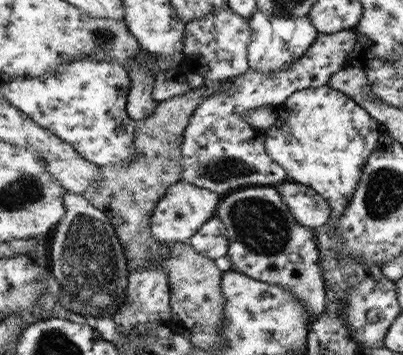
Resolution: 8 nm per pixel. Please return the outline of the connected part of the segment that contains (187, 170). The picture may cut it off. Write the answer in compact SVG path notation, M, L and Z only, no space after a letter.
M348 28L333 34L319 34L315 43L307 50L307 53L300 59L289 65L287 69L273 71L273 73L260 73L250 69L248 73L241 77L233 77L222 81L223 85L219 91L213 93L210 98L206 97L204 101L196 108L196 111L190 116L188 125L184 131L183 143L180 144L181 159L180 165L182 171L180 182L196 184L217 194L232 191L232 189L251 188L256 186L273 186L286 181L286 171L276 160L273 160L266 150L265 132L252 127L246 120L245 115L251 110L264 105L279 106L284 103L292 93L301 89L311 87L326 86L334 73L346 67L350 52L356 45L355 28Z

